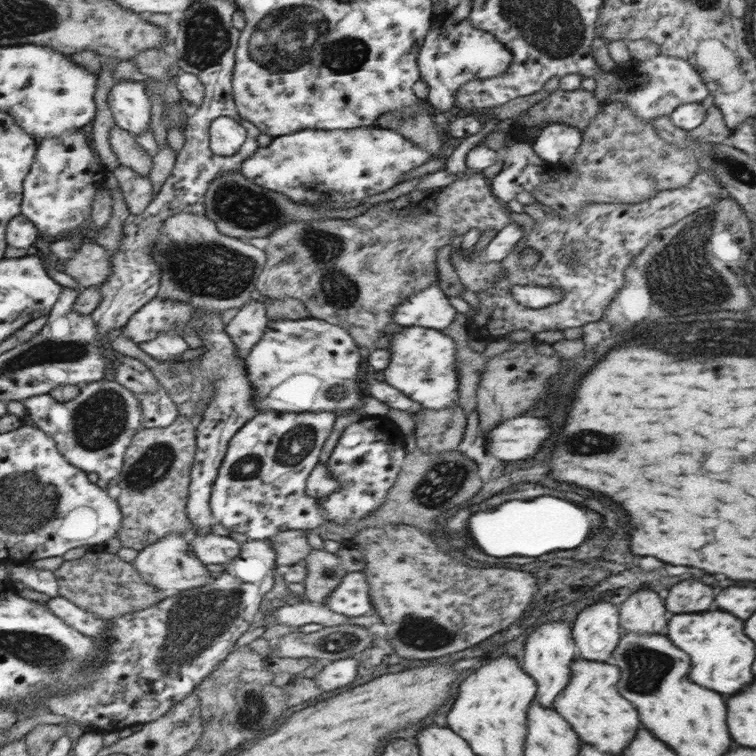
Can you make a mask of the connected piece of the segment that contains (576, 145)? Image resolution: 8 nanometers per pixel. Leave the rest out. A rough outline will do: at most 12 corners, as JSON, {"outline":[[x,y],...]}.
{"outline":[[550,123],[532,142],[549,163],[572,163],[583,131]]}

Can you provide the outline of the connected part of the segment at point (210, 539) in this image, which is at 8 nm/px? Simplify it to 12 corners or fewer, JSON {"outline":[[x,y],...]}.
{"outline":[[191,534],[196,557],[225,565],[242,554],[229,536]]}

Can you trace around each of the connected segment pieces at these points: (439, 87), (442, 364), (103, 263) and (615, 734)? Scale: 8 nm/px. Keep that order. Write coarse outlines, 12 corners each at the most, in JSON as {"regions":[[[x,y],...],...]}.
{"regions":[[[435,17],[418,56],[434,112],[501,77],[512,51],[470,19]],[[395,334],[386,383],[444,410],[459,402],[456,342]],[[85,243],[60,268],[85,288],[114,274],[112,251]],[[580,658],[556,710],[622,754],[640,730],[616,666]]]}

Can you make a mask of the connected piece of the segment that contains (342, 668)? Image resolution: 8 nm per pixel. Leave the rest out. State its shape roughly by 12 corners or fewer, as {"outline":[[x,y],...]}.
{"outline":[[358,657],[325,662],[312,678],[336,690],[358,678]]}

